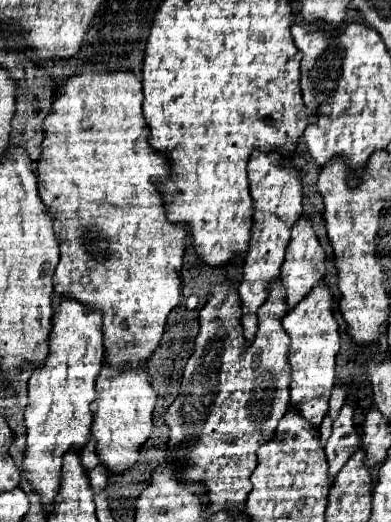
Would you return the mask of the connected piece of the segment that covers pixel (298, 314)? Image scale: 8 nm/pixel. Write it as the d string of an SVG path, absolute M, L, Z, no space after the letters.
M319 283L313 291L297 303L285 317L283 329L291 337L289 347L289 365L291 365L291 383L289 383L289 403L297 403L301 407L301 415L313 423L313 427L321 427L323 417L329 409L329 395L335 385L335 357L339 353L339 325L333 317L333 295L327 285Z

